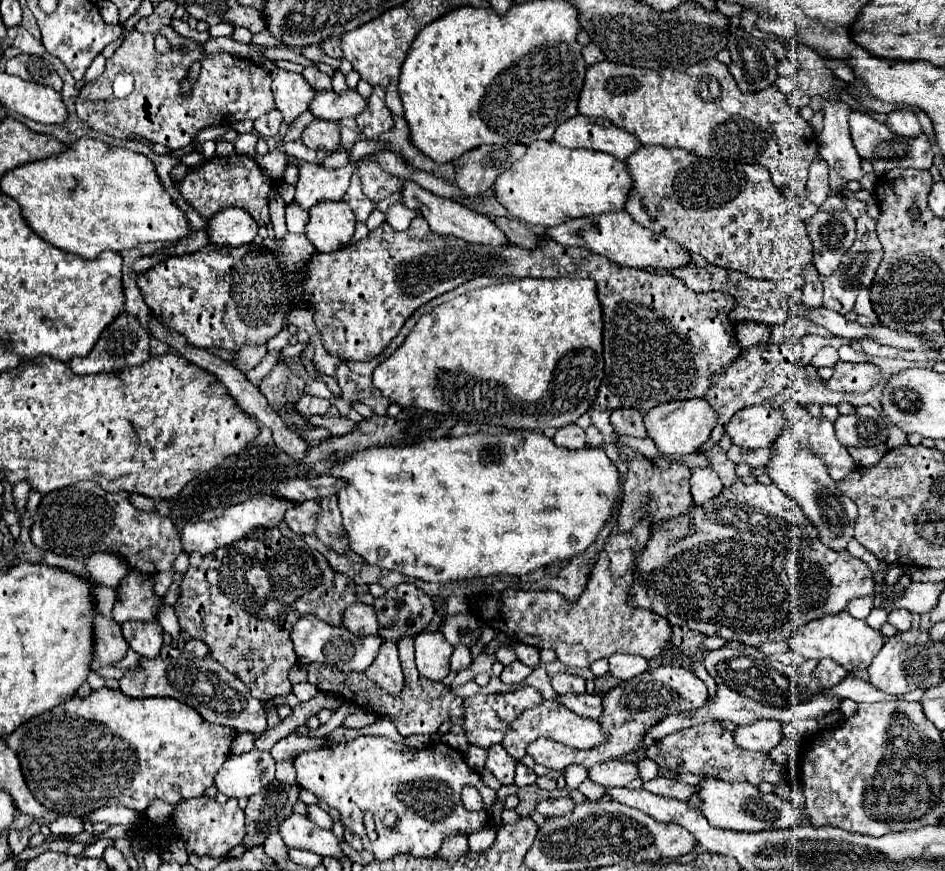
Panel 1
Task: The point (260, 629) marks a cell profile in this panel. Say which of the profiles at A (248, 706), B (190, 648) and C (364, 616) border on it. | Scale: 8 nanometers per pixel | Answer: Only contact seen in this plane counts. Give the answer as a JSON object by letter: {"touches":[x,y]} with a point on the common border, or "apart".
{"A":{"touches":[238,677]},"B":{"touches":[202,642]},"C":{"touches":[345,611]}}

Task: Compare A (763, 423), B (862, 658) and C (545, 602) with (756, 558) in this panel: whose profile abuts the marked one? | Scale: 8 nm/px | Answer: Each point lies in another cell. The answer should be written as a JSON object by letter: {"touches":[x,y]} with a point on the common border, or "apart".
{"A":"apart","B":{"touches":[815,619]},"C":{"touches":[631,585]}}

